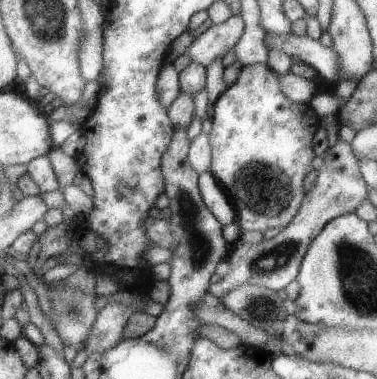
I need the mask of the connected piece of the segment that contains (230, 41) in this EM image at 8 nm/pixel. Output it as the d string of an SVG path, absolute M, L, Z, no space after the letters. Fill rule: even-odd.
M230 16L220 24L213 24L200 36L192 40L186 55L191 62L206 68L212 60L222 59L228 50L233 49L242 36L244 24L240 16Z

